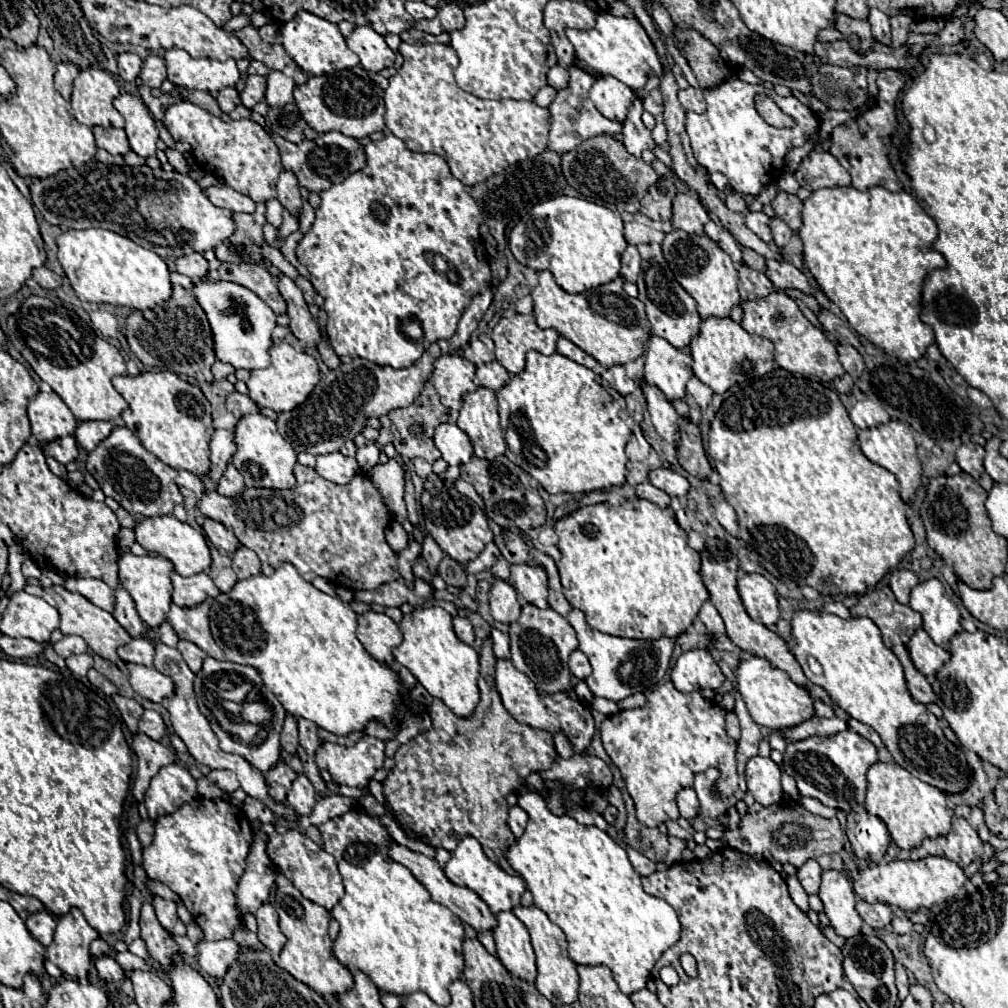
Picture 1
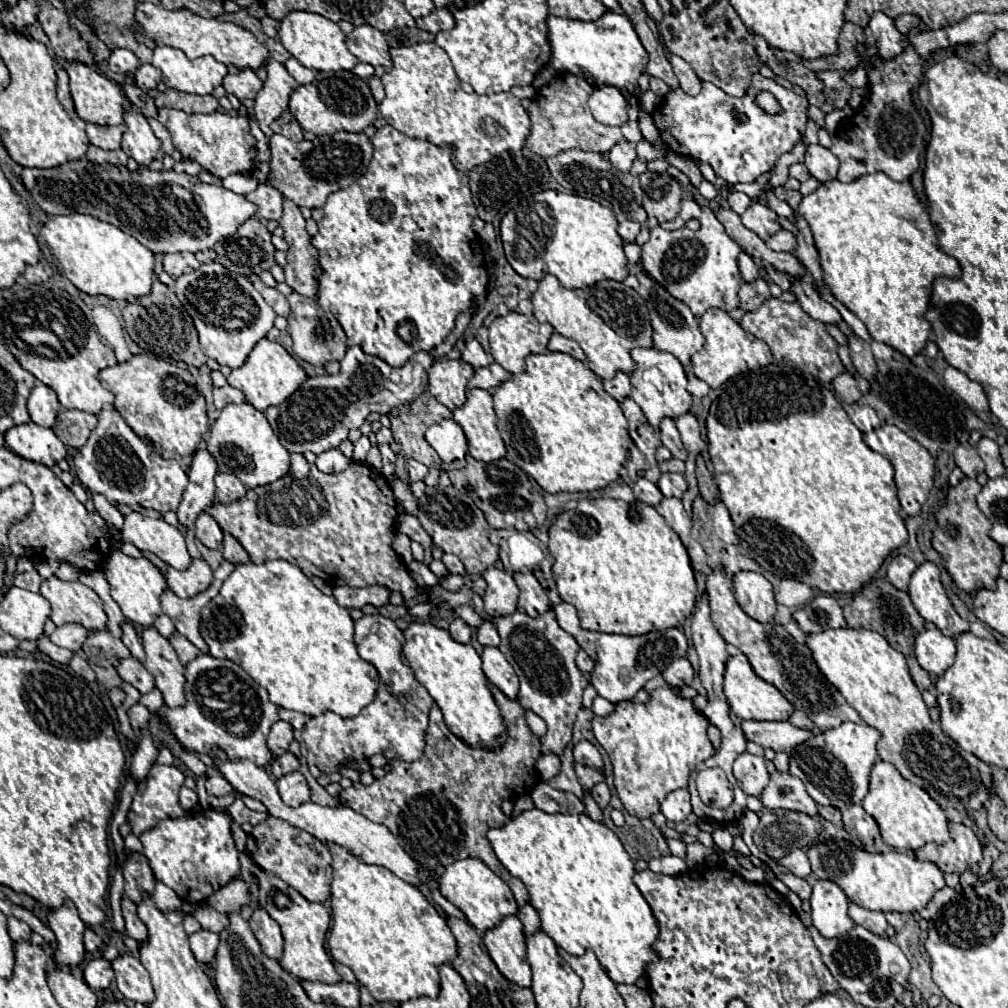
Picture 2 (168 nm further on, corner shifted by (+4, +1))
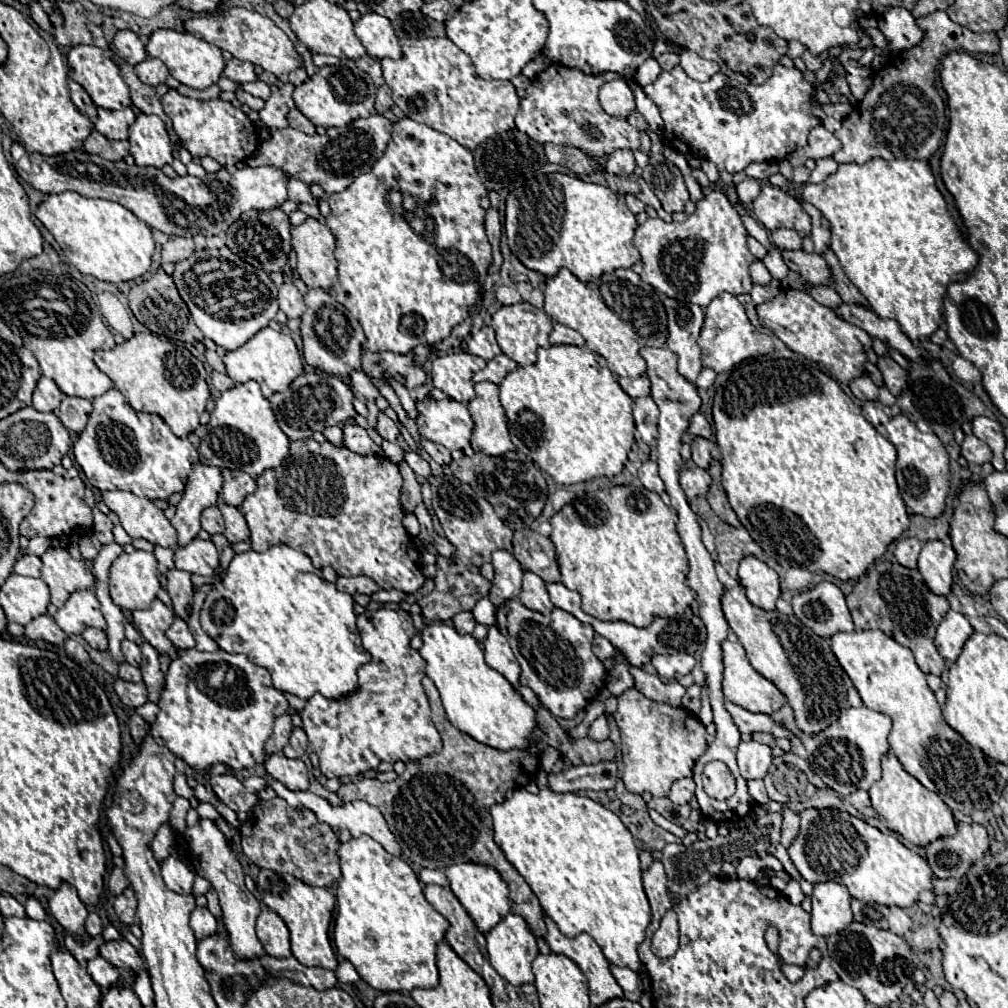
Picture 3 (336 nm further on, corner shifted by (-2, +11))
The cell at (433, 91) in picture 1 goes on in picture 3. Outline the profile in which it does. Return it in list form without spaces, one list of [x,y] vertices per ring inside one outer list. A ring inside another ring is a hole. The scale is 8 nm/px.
[[[448,37],[442,39],[400,39],[400,59],[380,59],[386,85],[392,89],[394,103],[406,117],[426,123],[446,133],[466,149],[476,149],[480,141],[514,129],[520,97],[510,81],[486,81],[474,73],[470,57]]]

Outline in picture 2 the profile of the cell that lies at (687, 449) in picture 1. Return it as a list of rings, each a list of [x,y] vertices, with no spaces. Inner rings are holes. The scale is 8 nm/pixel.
[[[696,455],[696,481],[700,487],[700,495],[708,501],[708,503],[716,503],[716,495],[718,495],[718,487],[712,481],[710,471],[706,469],[706,463],[700,455]]]

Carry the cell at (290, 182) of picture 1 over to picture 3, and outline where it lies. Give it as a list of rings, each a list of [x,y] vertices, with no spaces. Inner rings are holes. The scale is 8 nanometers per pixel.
[[[312,217],[292,229],[292,249],[298,257],[298,275],[308,289],[330,291],[338,281],[334,247],[334,235],[326,225]]]

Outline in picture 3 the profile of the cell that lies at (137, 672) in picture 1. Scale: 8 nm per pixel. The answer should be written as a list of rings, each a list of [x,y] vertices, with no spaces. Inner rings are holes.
[[[128,639],[122,641],[122,655],[124,659],[130,663],[130,665],[136,665],[140,667],[142,665],[142,655],[140,655],[140,647]]]

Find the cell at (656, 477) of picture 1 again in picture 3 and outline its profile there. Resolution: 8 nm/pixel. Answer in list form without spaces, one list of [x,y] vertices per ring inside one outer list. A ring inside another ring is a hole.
[[[682,467],[680,471],[680,485],[684,489],[684,493],[688,495],[688,499],[692,497],[704,497],[712,485],[712,477],[708,471],[694,467],[694,469],[686,469]]]

